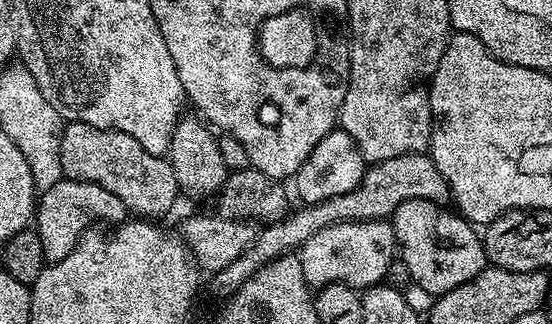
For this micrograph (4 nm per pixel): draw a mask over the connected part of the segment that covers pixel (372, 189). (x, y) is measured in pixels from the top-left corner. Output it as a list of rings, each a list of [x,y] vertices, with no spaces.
[[[429,153],[405,154],[392,156],[392,160],[375,162],[367,165],[366,174],[360,184],[352,192],[344,192],[344,196],[332,196],[332,200],[312,202],[303,205],[303,210],[290,212],[285,218],[263,225],[257,231],[254,242],[232,264],[220,268],[209,275],[210,290],[216,297],[229,297],[238,291],[243,284],[264,264],[276,260],[280,256],[297,251],[308,240],[308,236],[316,236],[320,228],[340,224],[341,222],[367,222],[368,220],[386,220],[394,215],[396,208],[404,204],[404,200],[428,200],[439,204],[450,198],[450,189],[440,176],[436,164]]]

